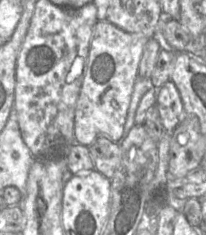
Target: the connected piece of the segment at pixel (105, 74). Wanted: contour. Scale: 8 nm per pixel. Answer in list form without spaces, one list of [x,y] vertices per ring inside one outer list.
[[[98,20],[93,28],[86,72],[75,105],[75,142],[89,147],[102,137],[121,142],[124,125],[145,44],[150,38],[128,33],[108,21]]]

